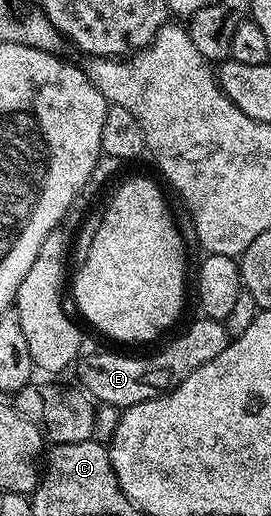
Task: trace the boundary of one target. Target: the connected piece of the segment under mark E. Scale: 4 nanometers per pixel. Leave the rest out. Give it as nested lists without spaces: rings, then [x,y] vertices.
[[[196,317],[197,320],[180,338],[175,338],[164,350],[156,352],[152,358],[134,358],[131,354],[91,354],[80,357],[78,385],[96,403],[105,406],[126,408],[153,400],[162,394],[168,394],[185,376],[197,372],[201,364],[209,364],[213,356],[225,352],[229,335],[226,325],[218,318]]]

